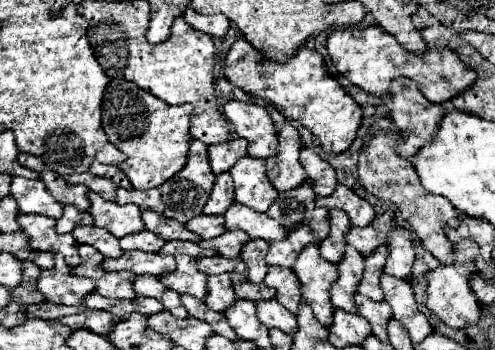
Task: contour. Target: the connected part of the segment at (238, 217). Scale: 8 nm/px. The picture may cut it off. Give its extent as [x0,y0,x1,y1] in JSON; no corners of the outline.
[224,202,286,242]

